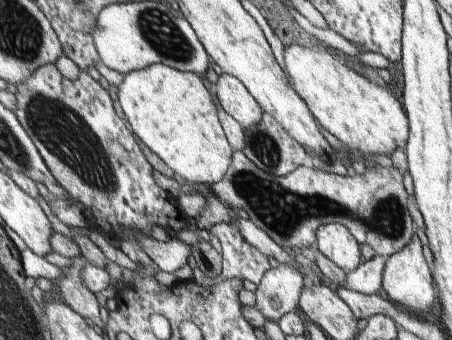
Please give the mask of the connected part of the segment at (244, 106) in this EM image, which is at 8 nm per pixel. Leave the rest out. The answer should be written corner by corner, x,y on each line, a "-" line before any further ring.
222,74
215,90
219,107
234,117
244,130
261,122
263,115
259,102
236,76

